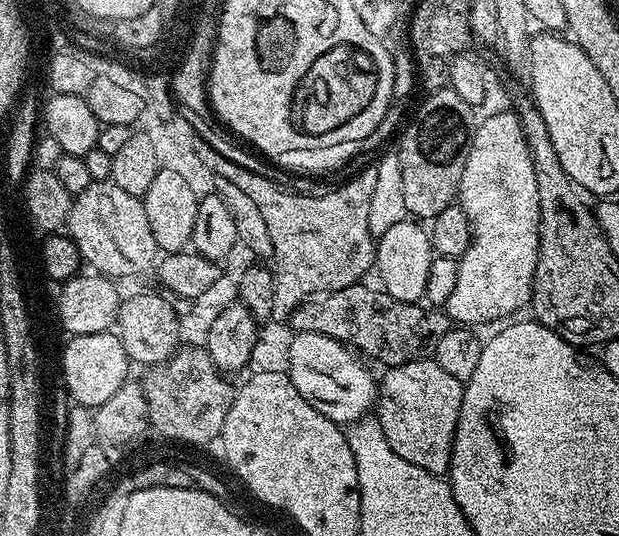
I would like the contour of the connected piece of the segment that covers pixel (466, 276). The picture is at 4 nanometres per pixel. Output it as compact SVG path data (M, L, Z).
M509 109L509 111L497 111L494 115L489 115L485 120L482 121L481 124L474 126L471 131L471 138L467 144L467 150L465 151L465 164L463 165L463 173L461 174L461 186L459 188L459 206L461 208L461 212L467 217L467 221L469 222L469 244L467 245L467 249L463 254L457 259L457 276L455 277L455 289L451 293L451 297L447 297L447 301L444 305L444 312L449 316L450 320L454 324L457 325L477 325L473 323L493 323L496 319L505 319L508 320L510 317L508 315L513 315L517 310L520 309L521 306L528 304L533 297L533 274L535 273L535 269L537 268L537 259L539 257L539 249L541 248L541 214L539 213L539 185L535 185L535 165L533 164L533 158L531 157L531 153L529 152L529 146L527 145L527 141L525 140L525 134L523 133L523 129L521 128L521 122L519 121L519 117L517 116L516 110Z

